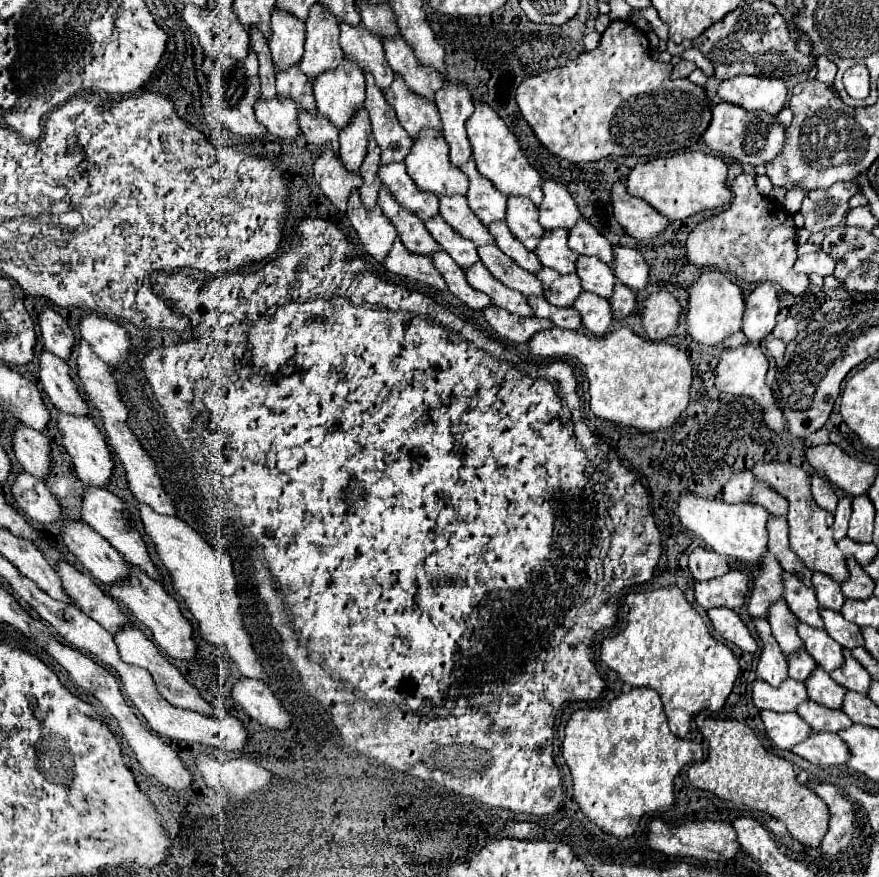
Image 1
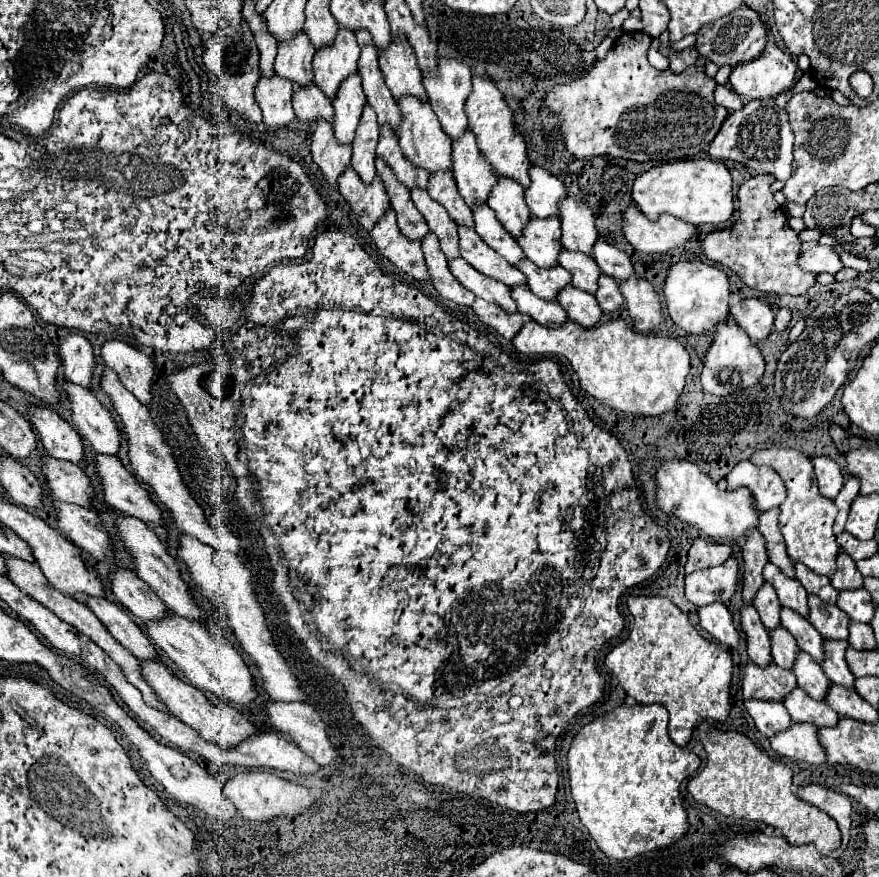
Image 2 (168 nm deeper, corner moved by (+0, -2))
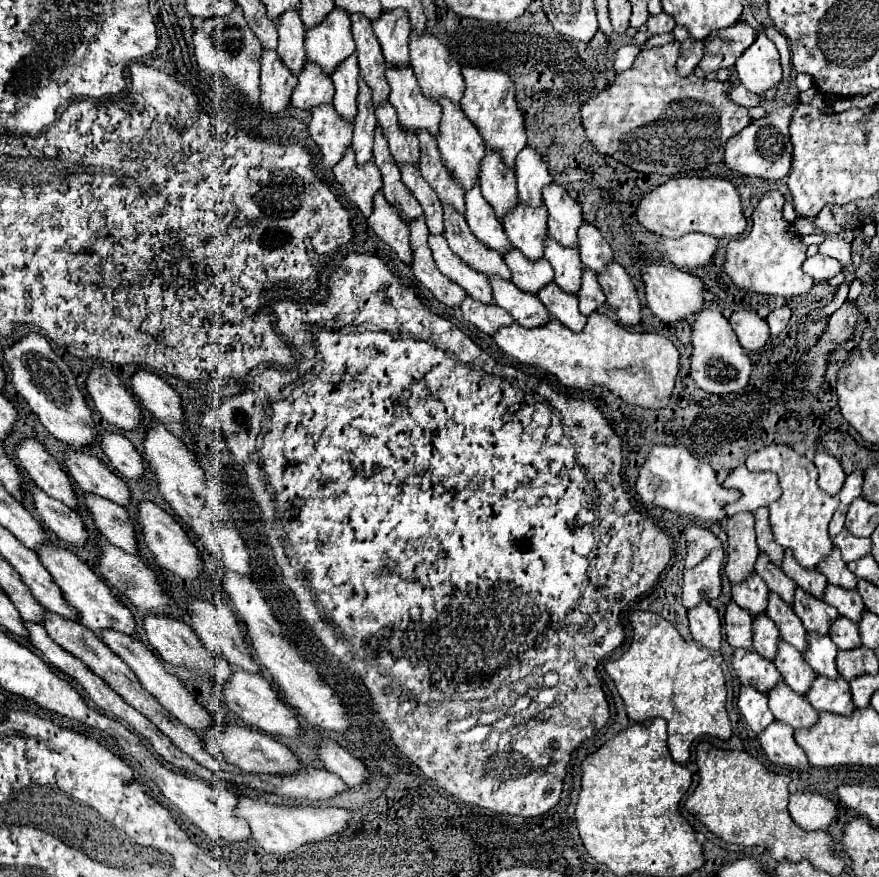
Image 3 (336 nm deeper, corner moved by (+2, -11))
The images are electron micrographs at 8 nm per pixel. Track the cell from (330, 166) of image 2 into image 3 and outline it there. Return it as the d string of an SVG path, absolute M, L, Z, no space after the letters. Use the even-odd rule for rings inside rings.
M332 102L314 106L310 114L310 136L324 156L324 168L332 170L332 166L344 156L346 146L350 146L352 122L340 118Z

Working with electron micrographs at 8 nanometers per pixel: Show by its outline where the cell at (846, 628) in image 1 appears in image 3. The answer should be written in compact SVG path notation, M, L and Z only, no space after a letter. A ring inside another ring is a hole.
M796 588L792 610L802 620L804 628L808 632L820 632L820 634L828 634L832 620L836 620L836 616L838 616L836 608L832 608L824 600L818 600L800 588Z

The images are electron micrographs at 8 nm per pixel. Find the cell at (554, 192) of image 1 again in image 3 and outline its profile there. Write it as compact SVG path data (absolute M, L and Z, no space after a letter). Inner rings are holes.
M526 146L516 158L516 176L518 176L518 198L528 206L542 204L542 188L550 184L552 178L548 174L546 164L542 162L540 154Z

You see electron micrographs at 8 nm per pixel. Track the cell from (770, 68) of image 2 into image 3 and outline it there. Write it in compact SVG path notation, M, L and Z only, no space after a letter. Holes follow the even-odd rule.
M760 32L756 42L736 60L736 70L740 82L754 94L764 94L776 86L782 78L782 66L774 42Z

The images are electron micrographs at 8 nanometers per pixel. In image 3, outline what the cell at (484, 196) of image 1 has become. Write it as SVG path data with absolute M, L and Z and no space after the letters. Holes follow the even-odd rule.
M442 98L440 106L442 106L442 118L440 118L440 132L438 132L438 148L442 152L442 162L454 174L454 178L462 182L464 190L472 188L472 184L478 182L480 160L486 152L484 140L480 138L480 132L476 130L476 126L464 116L458 104L454 104L448 98Z

